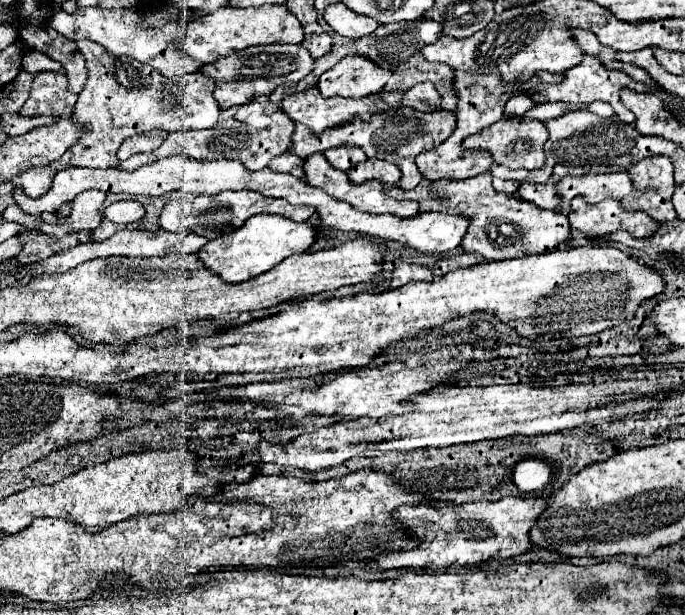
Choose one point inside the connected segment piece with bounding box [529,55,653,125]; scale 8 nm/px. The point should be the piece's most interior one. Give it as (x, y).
(590, 81)

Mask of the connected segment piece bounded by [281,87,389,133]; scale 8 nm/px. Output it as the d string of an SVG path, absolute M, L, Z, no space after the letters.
M315 87L307 89L307 91L301 91L301 93L293 93L289 97L285 97L281 101L281 109L295 121L295 123L303 123L307 125L313 133L321 133L325 131L327 127L333 127L333 125L341 125L345 121L349 121L353 115L359 115L363 121L369 121L371 113L379 111L379 109L389 109L389 105L381 99L381 95L369 95L369 97L363 97L363 99L345 99L345 97L331 97L331 99L325 99Z

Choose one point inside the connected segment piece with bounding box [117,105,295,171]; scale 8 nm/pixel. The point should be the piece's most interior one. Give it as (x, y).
(237, 135)

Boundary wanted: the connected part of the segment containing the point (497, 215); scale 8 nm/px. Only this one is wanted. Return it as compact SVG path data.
M485 171L473 179L465 181L429 181L423 179L413 191L403 191L399 187L387 189L393 199L409 199L417 201L419 213L425 211L439 211L449 215L463 215L469 217L471 225L461 241L461 247L467 253L483 255L487 261L501 261L523 257L529 253L543 253L567 247L569 239L569 219L561 212L544 210L529 201L509 201L509 203L493 203L493 185L491 173Z

